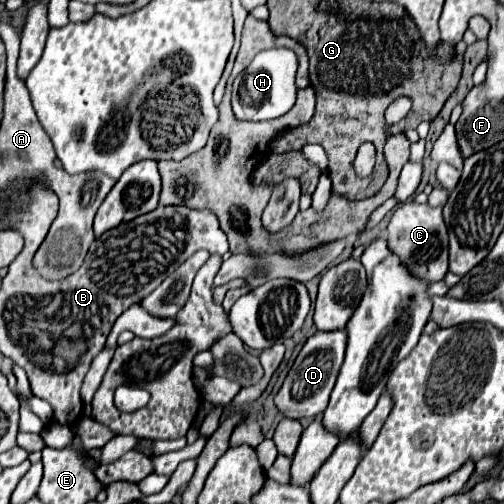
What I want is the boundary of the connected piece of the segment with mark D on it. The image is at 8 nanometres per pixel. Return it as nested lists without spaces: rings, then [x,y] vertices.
[[[335,330],[335,332],[315,332],[305,346],[301,348],[295,364],[291,366],[281,390],[275,396],[275,406],[285,418],[313,418],[319,416],[327,404],[329,404],[329,394],[335,386],[343,354],[345,354],[345,344],[347,344],[347,332],[345,330]]]

